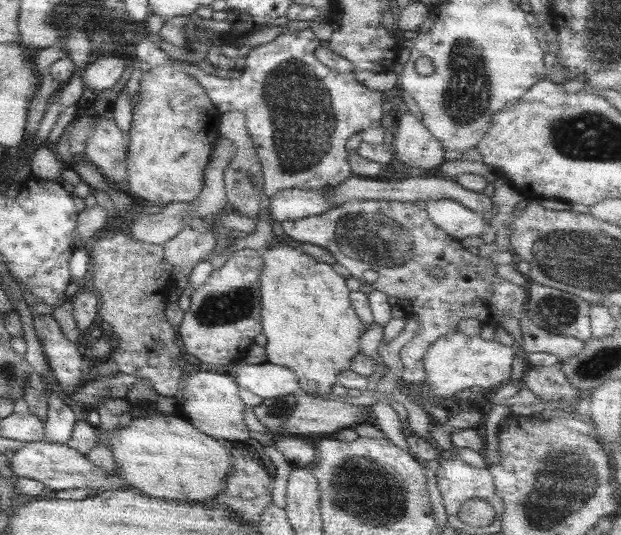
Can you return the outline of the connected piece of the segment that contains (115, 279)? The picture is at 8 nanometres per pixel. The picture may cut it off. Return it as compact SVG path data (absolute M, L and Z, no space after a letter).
M108 231L106 236L90 242L87 252L88 273L93 279L93 293L99 300L98 315L118 339L116 349L110 351L110 359L118 371L148 379L156 394L174 398L178 381L184 376L177 366L182 362L182 349L176 328L166 322L163 311L166 293L177 275L164 261L162 246L136 241L122 232Z

